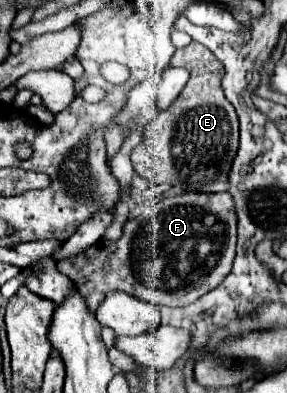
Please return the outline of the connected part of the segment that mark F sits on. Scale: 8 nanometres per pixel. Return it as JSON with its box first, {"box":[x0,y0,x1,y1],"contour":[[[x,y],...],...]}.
{"box":[58,192,238,314],"contour":[[[186,192],[174,198],[164,198],[158,204],[158,216],[154,216],[152,220],[138,218],[138,222],[126,222],[122,238],[118,242],[96,242],[92,248],[88,248],[74,260],[60,262],[58,270],[66,274],[78,286],[78,290],[82,290],[82,298],[86,298],[86,306],[90,306],[92,314],[102,304],[102,298],[106,298],[106,294],[114,290],[122,290],[158,308],[188,306],[206,292],[214,290],[228,276],[236,254],[236,226],[238,216],[234,210],[234,198],[228,192]]]}

